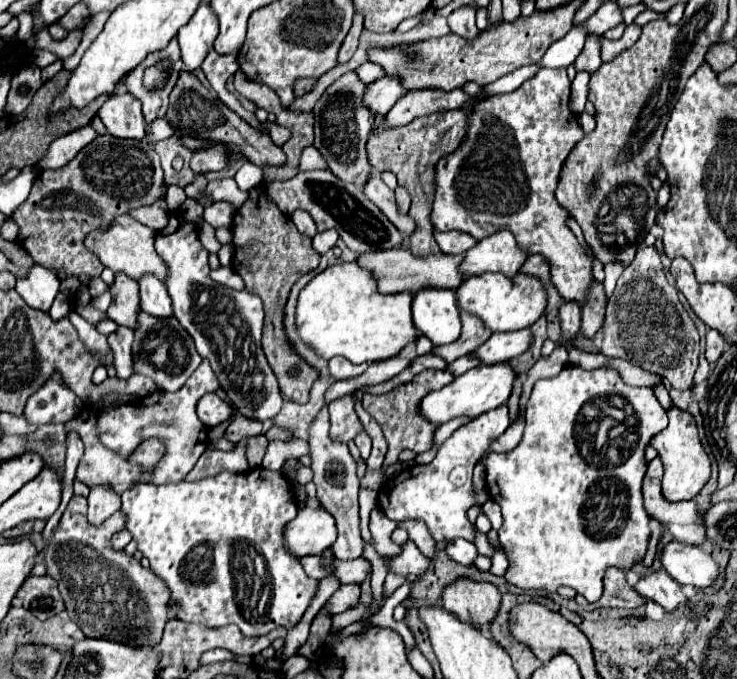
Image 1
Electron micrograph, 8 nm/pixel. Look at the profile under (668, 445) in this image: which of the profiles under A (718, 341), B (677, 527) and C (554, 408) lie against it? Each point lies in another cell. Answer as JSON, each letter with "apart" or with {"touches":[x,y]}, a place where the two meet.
{"A":"apart","B":{"touches":[661,484]},"C":{"touches":[662,428]}}

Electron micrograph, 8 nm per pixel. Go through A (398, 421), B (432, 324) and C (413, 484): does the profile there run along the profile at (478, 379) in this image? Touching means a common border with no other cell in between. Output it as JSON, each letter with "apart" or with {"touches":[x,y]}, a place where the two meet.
{"A":{"touches":[424,396]},"B":"apart","C":{"touches":[487,411]}}

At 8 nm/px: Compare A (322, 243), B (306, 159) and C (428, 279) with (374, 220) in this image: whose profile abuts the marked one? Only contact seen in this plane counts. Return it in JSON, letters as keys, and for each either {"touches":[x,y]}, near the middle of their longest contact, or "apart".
{"A":{"touches":[331,227]},"B":{"touches":[314,169]},"C":{"touches":[379,249]}}

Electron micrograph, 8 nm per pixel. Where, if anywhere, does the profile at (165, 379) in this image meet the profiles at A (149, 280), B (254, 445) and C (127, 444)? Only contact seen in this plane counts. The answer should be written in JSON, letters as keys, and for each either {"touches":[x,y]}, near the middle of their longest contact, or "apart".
{"A":{"touches":[155,315]},"B":"apart","C":{"touches":[184,383]}}

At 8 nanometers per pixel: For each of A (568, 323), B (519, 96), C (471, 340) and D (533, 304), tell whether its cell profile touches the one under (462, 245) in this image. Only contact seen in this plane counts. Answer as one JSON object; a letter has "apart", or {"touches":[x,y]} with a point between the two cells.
{"A":"apart","B":{"touches":[458,230]},"C":"apart","D":"apart"}

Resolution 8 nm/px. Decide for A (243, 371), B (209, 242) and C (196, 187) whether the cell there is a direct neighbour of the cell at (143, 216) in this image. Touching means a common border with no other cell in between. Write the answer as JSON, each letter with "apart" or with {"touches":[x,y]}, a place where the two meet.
{"A":{"touches":[165,222]},"B":"apart","C":"apart"}

